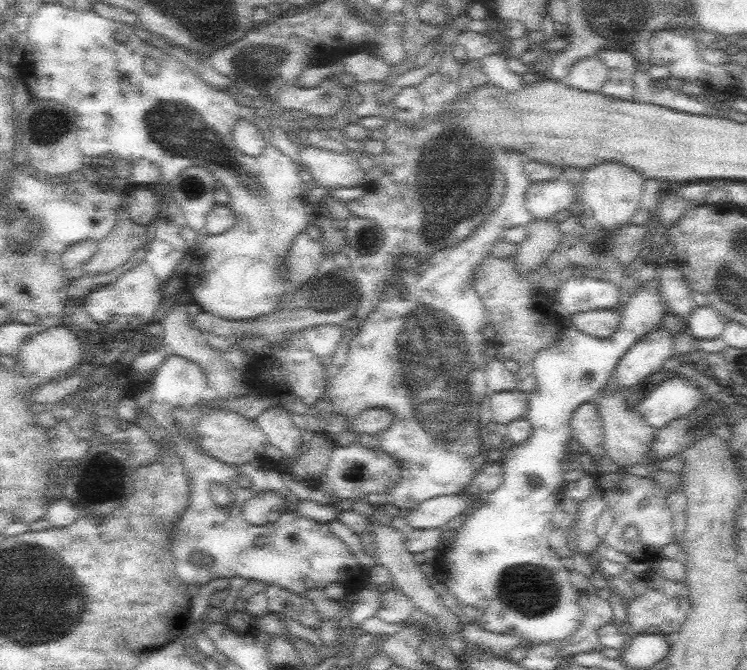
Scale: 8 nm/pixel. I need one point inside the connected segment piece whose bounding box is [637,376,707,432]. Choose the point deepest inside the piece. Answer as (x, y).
(675, 398)

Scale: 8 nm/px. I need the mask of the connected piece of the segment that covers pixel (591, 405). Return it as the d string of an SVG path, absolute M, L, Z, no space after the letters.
M589 400L573 412L569 432L573 436L573 440L571 440L573 448L587 452L595 460L605 456L605 448L603 448L605 436L603 436L599 410L597 410L597 400Z

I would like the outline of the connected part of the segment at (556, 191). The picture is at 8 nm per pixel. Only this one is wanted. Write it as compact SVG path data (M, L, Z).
M549 180L529 184L525 192L525 208L533 220L551 220L557 212L567 210L575 202L577 190L569 182Z

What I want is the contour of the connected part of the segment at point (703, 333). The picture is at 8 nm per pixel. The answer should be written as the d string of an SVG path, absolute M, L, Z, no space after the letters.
M703 306L703 308L695 308L691 312L691 318L685 320L687 330L693 338L701 340L717 340L719 336L723 336L725 326L729 324L729 320L719 314L715 308L711 306Z

